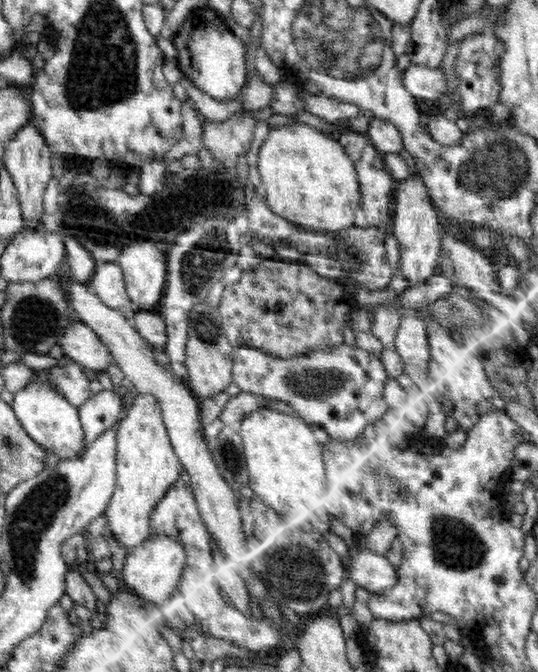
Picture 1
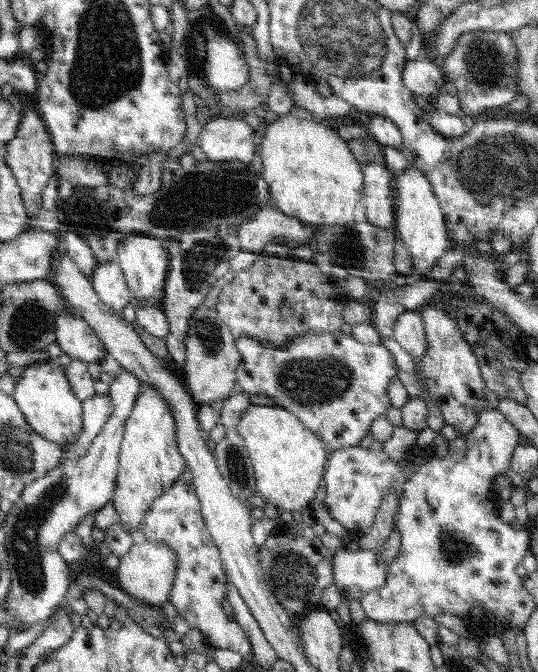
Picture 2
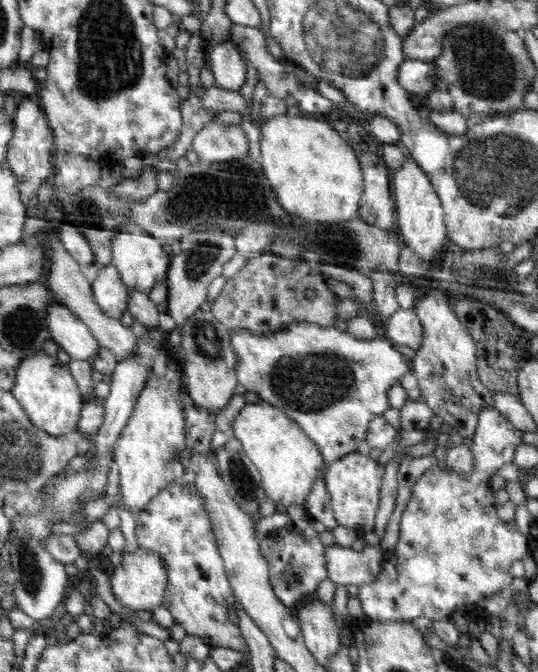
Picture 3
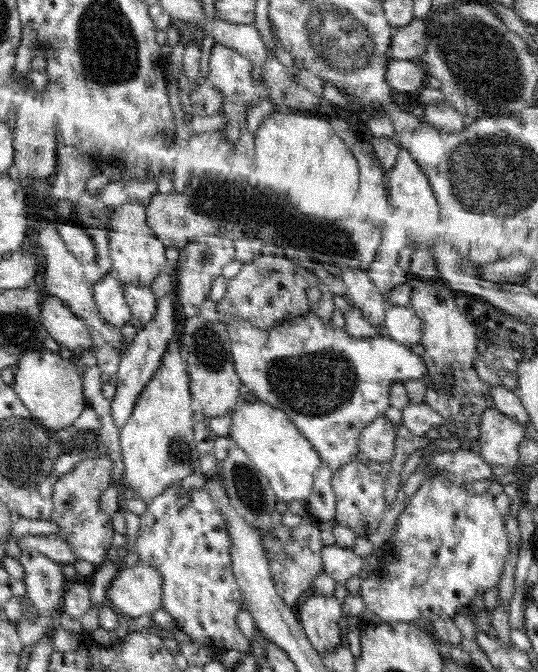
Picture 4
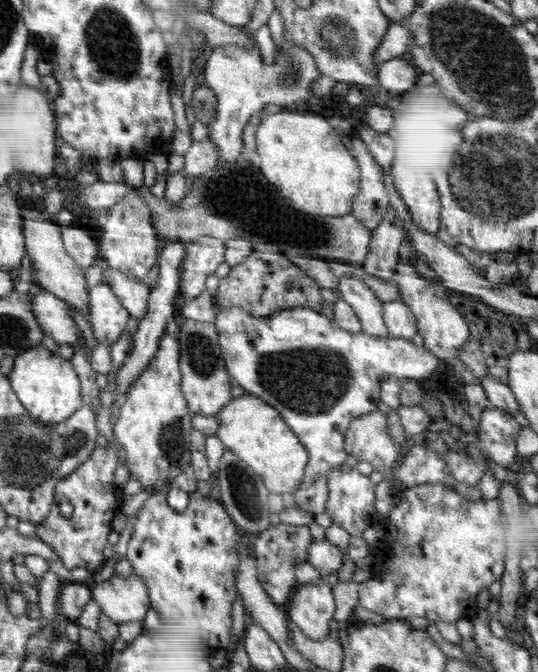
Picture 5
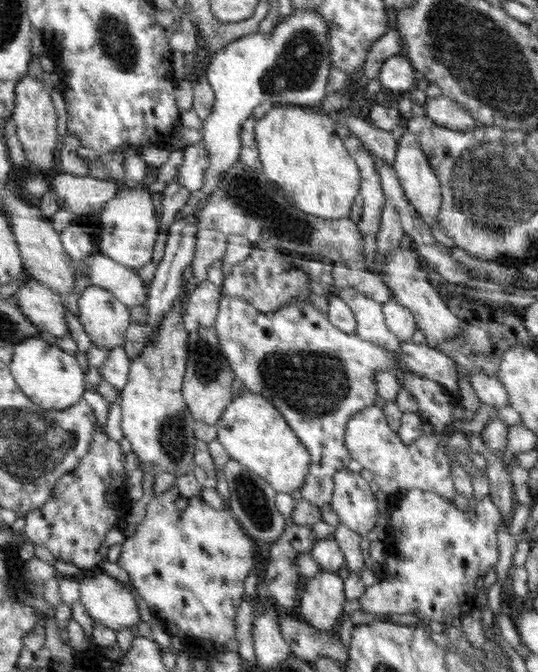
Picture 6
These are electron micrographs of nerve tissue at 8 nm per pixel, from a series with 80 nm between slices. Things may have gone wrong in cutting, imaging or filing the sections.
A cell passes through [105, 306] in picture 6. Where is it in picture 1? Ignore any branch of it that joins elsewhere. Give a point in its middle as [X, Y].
[108, 282]

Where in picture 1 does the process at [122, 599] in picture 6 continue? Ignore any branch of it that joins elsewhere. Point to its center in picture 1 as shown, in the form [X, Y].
[151, 572]

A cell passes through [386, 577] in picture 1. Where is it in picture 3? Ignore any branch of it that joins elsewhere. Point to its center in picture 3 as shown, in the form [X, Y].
[348, 567]

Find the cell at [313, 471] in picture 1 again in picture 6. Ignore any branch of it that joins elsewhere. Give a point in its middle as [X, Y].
[252, 432]

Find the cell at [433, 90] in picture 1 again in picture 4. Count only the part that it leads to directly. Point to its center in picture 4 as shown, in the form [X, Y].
[406, 76]

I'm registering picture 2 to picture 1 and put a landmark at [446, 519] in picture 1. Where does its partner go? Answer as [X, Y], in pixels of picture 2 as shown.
[443, 522]

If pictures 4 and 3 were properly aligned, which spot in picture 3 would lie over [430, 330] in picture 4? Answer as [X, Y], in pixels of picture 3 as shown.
[426, 329]

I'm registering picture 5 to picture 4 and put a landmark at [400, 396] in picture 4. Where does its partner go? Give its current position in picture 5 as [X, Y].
[396, 393]

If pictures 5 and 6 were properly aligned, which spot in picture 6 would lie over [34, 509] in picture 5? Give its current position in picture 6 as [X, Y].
[31, 502]

